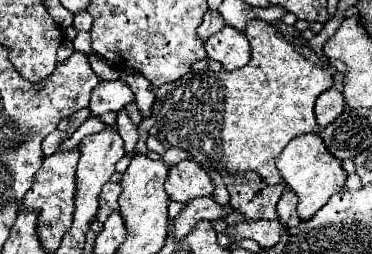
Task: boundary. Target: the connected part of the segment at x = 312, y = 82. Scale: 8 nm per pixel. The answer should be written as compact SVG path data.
M262 19L248 21L246 37L252 47L252 59L246 67L238 71L190 71L174 83L166 83L156 89L156 101L152 107L152 117L156 119L160 131L166 135L170 145L186 149L200 165L208 165L216 171L256 171L268 185L282 181L276 169L276 157L280 151L298 135L314 133L318 129L314 117L314 101L320 93L332 87L334 77L330 69L310 63L300 55L280 33L278 27Z

